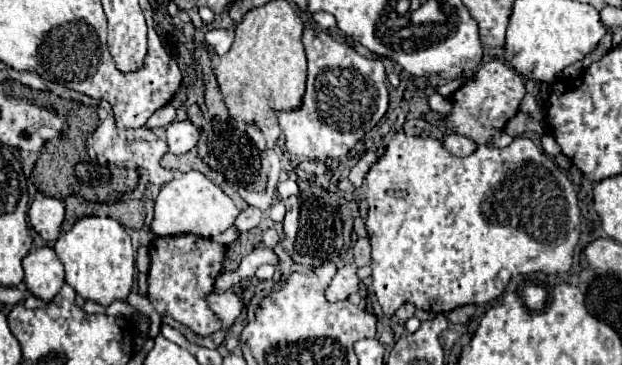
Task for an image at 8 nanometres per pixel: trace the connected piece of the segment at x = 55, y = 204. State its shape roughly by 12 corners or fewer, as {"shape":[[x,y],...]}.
{"shape":[[34,199],[28,217],[42,239],[56,241],[64,203]]}

